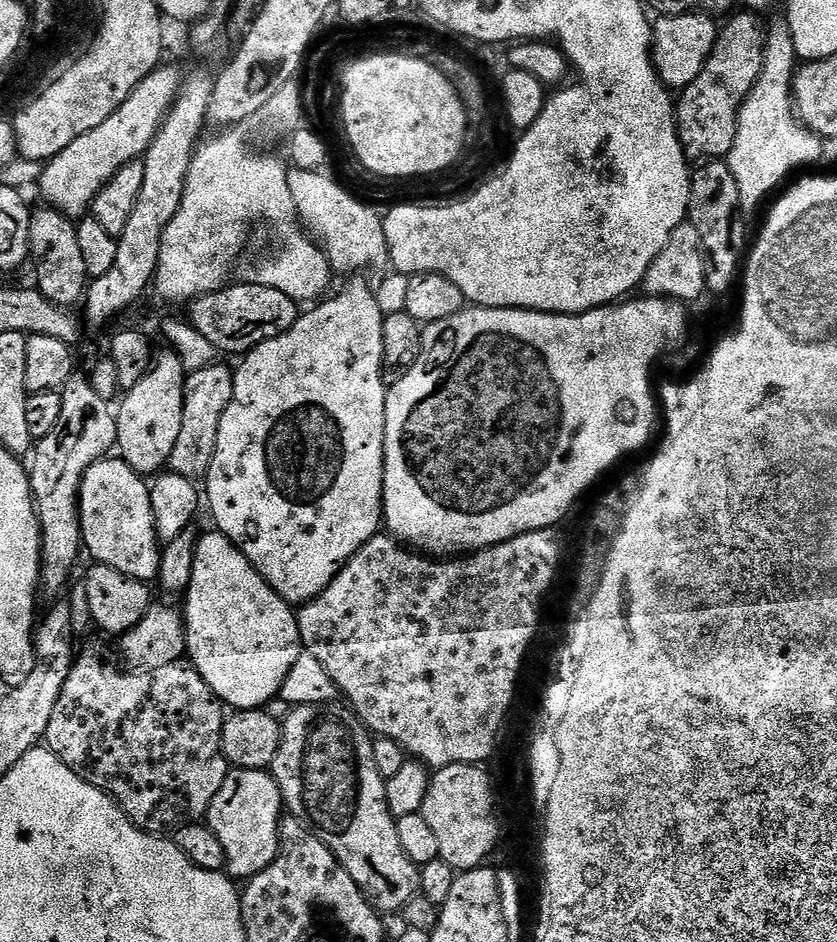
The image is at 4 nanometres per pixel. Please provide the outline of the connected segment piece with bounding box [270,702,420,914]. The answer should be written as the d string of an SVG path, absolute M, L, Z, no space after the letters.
M333 702L292 708L289 716L283 717L278 754L270 771L278 782L287 815L305 824L332 851L369 904L381 914L403 913L406 902L420 892L420 868L406 858L398 839L397 817L390 814L386 802L386 781L374 766L373 737L351 708L338 705Z

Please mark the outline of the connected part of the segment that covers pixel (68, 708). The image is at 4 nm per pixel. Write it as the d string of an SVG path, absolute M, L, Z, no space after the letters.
M88 648L81 656L79 653L73 659L70 678L66 678L66 686L62 686L62 694L58 694L54 715L50 717L50 726L44 735L48 751L56 755L66 766L70 766L70 770L74 770L86 782L107 792L115 800L116 805L128 815L129 820L143 832L172 834L185 824L203 821L207 817L210 802L214 802L214 794L218 794L218 790L222 790L222 782L226 782L230 771L228 759L222 755L220 750L222 730L226 719L225 705L214 695L208 683L202 678L202 674L198 674L198 670L193 668L191 663L171 664L149 672L134 672L125 670L123 667L120 668L115 668L104 657L104 652L100 648Z

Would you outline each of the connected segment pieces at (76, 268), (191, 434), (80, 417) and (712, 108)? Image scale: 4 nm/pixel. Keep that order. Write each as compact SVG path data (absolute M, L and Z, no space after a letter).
M43 207L32 212L32 225L28 239L30 268L32 264L33 270L36 271L34 286L55 304L79 305L85 295L90 277L86 270L86 262L82 259L82 250L78 246L76 224L73 217L65 216L57 208Z
M213 362L202 370L187 373L184 381L182 430L178 433L178 442L174 442L167 467L174 474L193 482L203 481L207 477L218 442L218 426L226 406L232 401L233 369L220 363Z
M74 374L66 381L60 392L62 410L58 422L46 438L35 441L31 449L32 464L27 465L28 481L32 487L32 501L36 503L36 517L40 523L40 588L48 592L63 593L73 579L72 567L77 567L82 555L82 537L80 535L80 510L78 495L80 482L86 470L109 455L116 448L116 418L114 408L103 400L94 390L89 377Z
M740 10L729 15L728 20L716 33L716 41L706 58L700 73L688 86L679 89L674 100L676 110L676 132L680 135L680 144L685 153L696 158L724 158L734 146L734 134L738 126L740 106L749 90L758 78L764 57L765 21L760 21L755 11Z

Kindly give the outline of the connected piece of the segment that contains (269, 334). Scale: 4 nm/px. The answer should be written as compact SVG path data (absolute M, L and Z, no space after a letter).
M255 282L236 283L229 283L216 292L207 292L205 296L197 296L187 305L187 323L192 324L194 330L198 330L198 334L206 337L220 354L247 354L262 342L278 338L286 330L290 330L298 319L297 301L282 294L282 290L274 290L270 286L262 286Z

